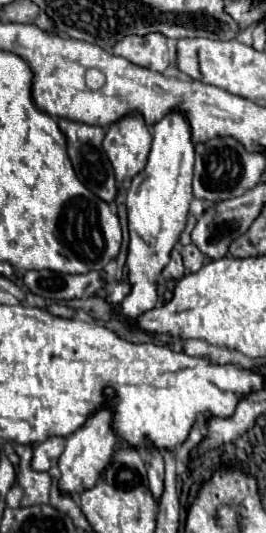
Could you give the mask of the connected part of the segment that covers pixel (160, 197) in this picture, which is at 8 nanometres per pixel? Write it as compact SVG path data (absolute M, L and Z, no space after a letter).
M169 113L159 123L153 125L153 147L149 153L147 167L133 177L127 191L127 213L129 213L129 255L127 267L131 283L131 293L121 303L121 313L129 323L133 323L143 311L149 311L159 301L159 271L167 265L171 247L177 243L185 221L189 203L193 199L191 191L193 177L193 141L189 123L183 115Z

